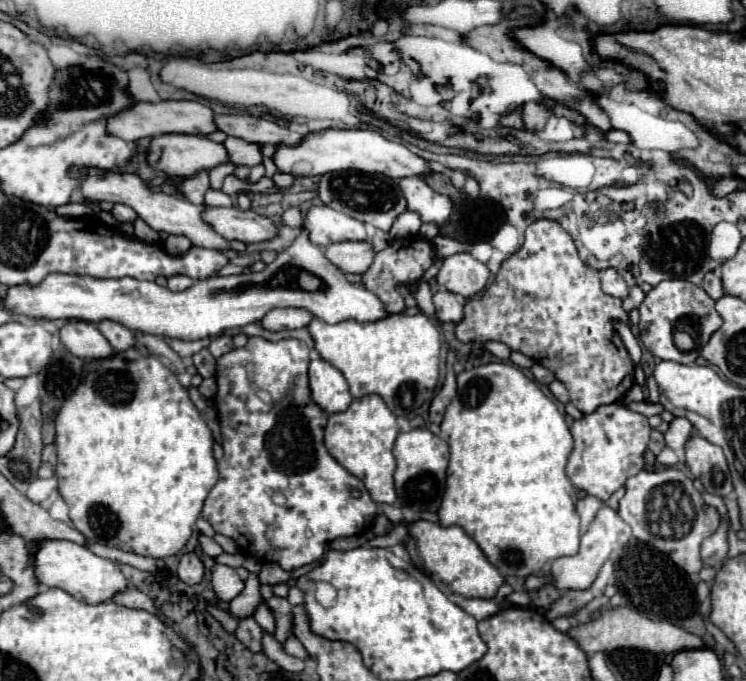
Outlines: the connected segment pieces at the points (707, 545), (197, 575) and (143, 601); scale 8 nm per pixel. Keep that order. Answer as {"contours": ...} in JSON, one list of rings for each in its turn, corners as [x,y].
{"contours":[[[[721,520],[717,532],[713,536],[709,536],[703,546],[701,546],[701,558],[705,566],[715,566],[719,568],[727,556],[727,528],[729,524],[725,520]]],[[[183,554],[177,566],[177,578],[185,584],[199,584],[203,578],[203,562],[197,554]]],[[[127,586],[125,592],[115,594],[115,596],[113,596],[113,602],[115,602],[115,604],[121,604],[121,606],[127,606],[127,608],[141,608],[141,610],[153,612],[153,614],[157,614],[159,618],[163,618],[161,612],[155,608],[153,600],[151,600],[145,592],[141,592],[139,588],[135,588],[135,586]]]]}

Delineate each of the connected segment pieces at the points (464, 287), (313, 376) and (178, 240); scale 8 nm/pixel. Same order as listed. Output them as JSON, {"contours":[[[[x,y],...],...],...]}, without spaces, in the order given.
{"contours":[[[[453,254],[443,260],[437,282],[453,294],[471,298],[473,294],[485,290],[489,276],[489,268],[483,262],[475,260],[471,254]]],[[[323,358],[311,360],[309,386],[315,404],[319,404],[329,414],[347,410],[349,402],[353,400],[345,376]]],[[[169,236],[167,238],[167,252],[169,254],[185,254],[187,250],[191,250],[191,242],[185,236]]]]}

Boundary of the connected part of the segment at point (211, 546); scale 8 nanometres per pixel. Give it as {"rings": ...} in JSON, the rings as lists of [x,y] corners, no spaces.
{"rings":[[[199,532],[199,544],[201,544],[201,550],[203,550],[207,556],[219,556],[219,554],[223,552],[221,546],[219,546],[213,538],[205,536],[203,532]]]}

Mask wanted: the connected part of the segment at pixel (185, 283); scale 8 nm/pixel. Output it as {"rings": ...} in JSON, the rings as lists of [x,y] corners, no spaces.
{"rings":[[[179,274],[179,276],[171,276],[171,278],[169,278],[169,282],[167,282],[169,290],[175,290],[175,292],[187,290],[191,284],[193,284],[193,278],[189,278],[189,276],[185,276],[185,274]]]}

